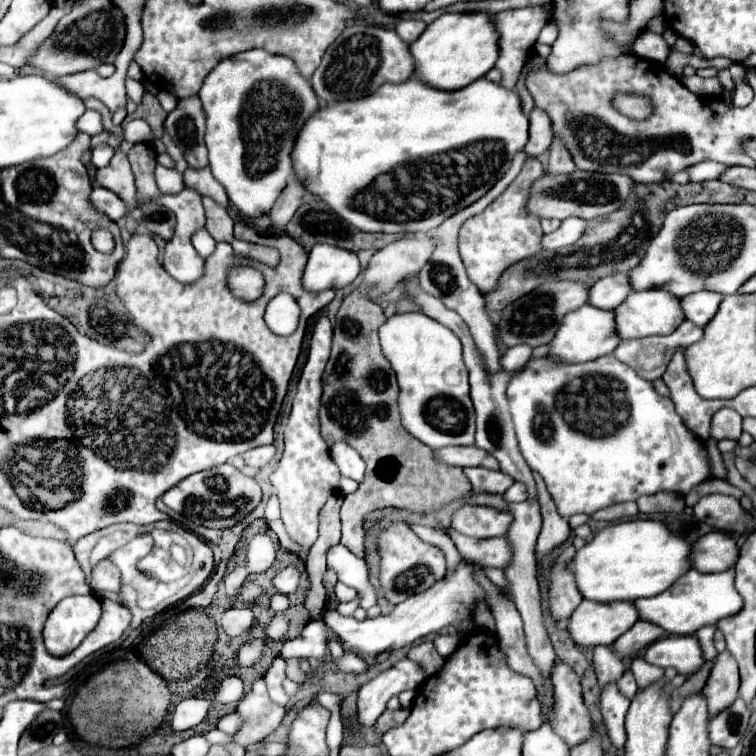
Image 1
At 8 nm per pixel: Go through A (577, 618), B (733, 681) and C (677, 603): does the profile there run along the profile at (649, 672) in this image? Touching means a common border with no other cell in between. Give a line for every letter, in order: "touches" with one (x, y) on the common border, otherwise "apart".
A: apart
B: apart
C: apart

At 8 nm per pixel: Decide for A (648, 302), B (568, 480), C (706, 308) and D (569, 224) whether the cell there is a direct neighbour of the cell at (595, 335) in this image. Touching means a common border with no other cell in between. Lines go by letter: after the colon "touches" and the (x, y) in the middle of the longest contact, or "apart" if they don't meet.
A: touches (615, 325)
B: touches (578, 362)
C: apart
D: apart

